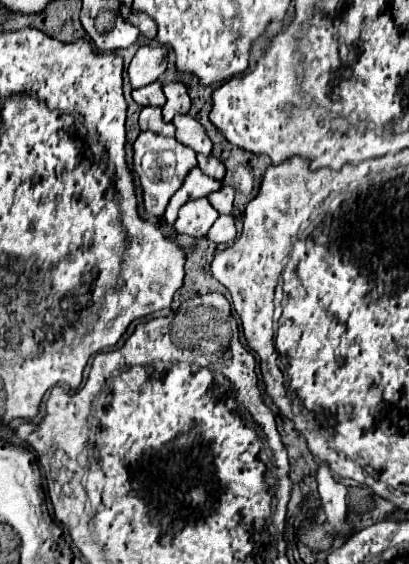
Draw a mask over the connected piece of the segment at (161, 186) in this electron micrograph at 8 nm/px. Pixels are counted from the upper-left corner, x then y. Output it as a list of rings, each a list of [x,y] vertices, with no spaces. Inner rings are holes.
[[[140,132],[134,142],[134,160],[132,174],[140,180],[140,188],[144,194],[144,210],[150,216],[162,216],[172,194],[182,186],[186,174],[196,166],[196,152],[188,146],[182,146],[176,138],[164,138],[154,132]],[[152,158],[154,162],[152,162]]]

